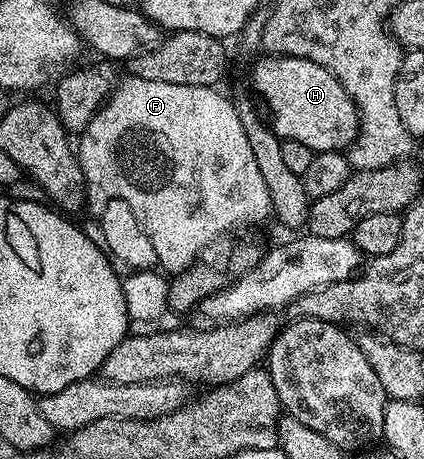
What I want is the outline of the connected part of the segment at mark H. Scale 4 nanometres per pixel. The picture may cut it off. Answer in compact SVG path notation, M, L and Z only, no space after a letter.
M261 58L253 66L252 93L269 109L268 121L282 140L299 140L313 151L344 151L359 133L357 105L327 68L306 58Z

